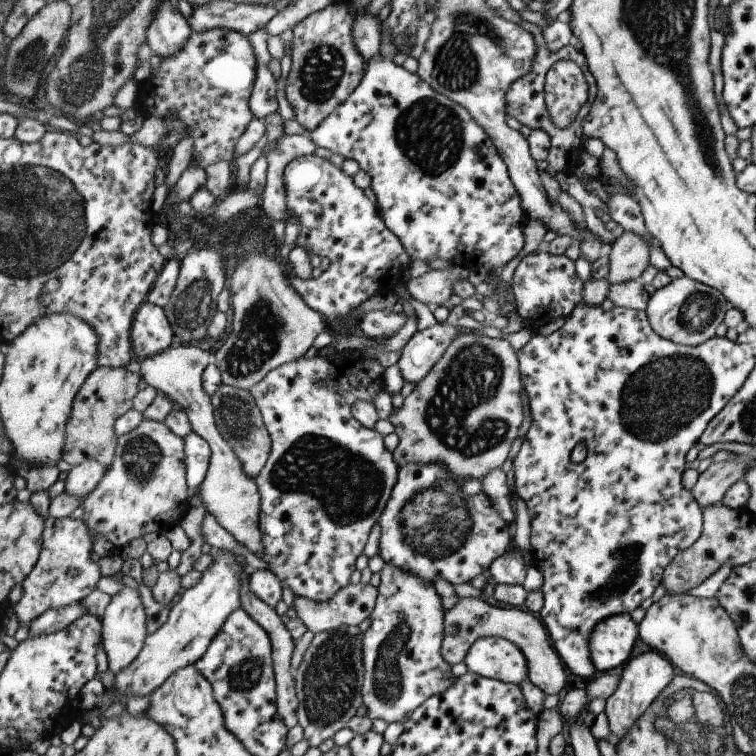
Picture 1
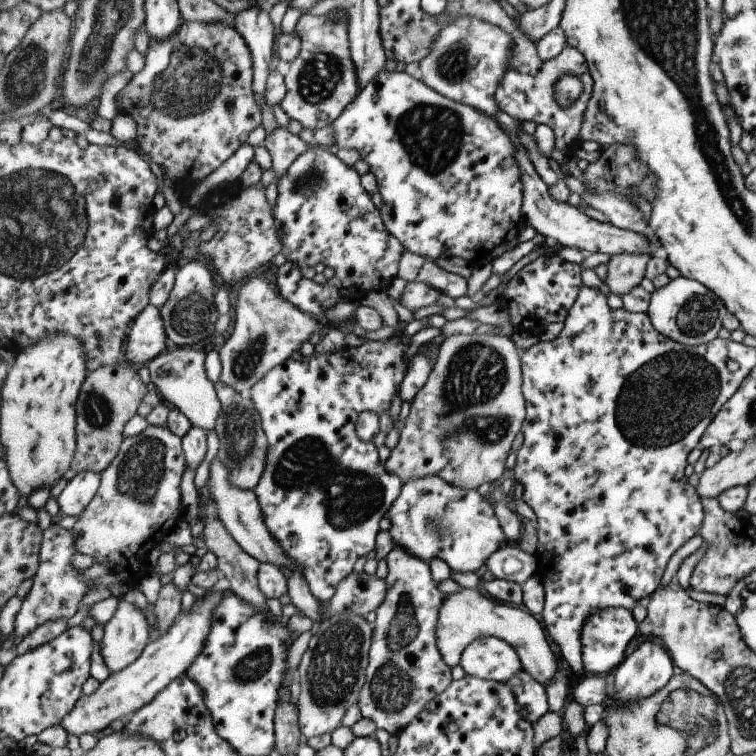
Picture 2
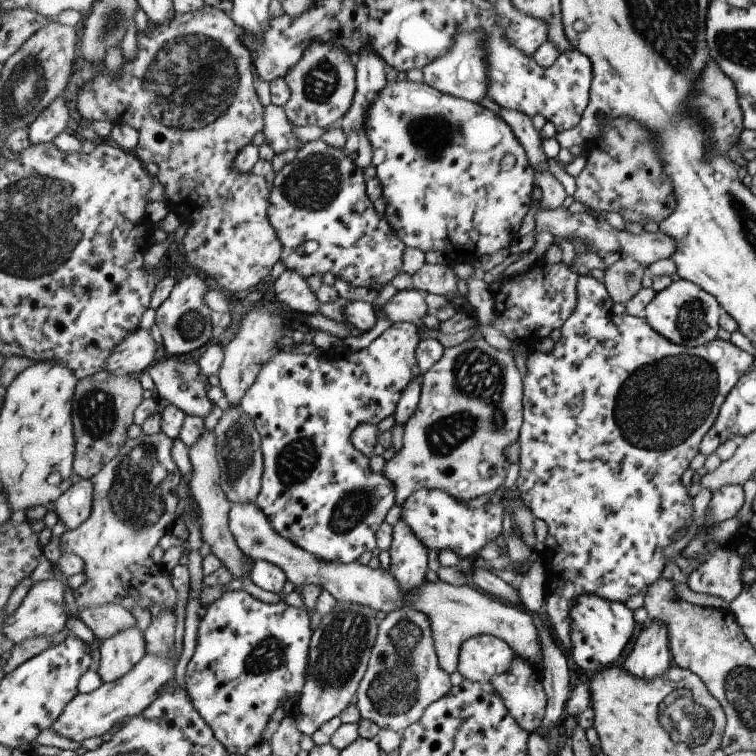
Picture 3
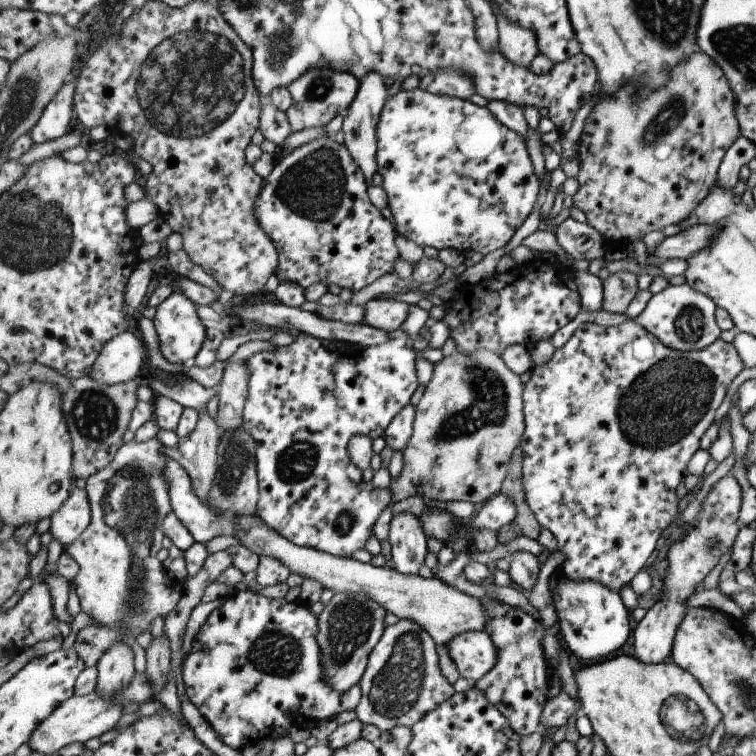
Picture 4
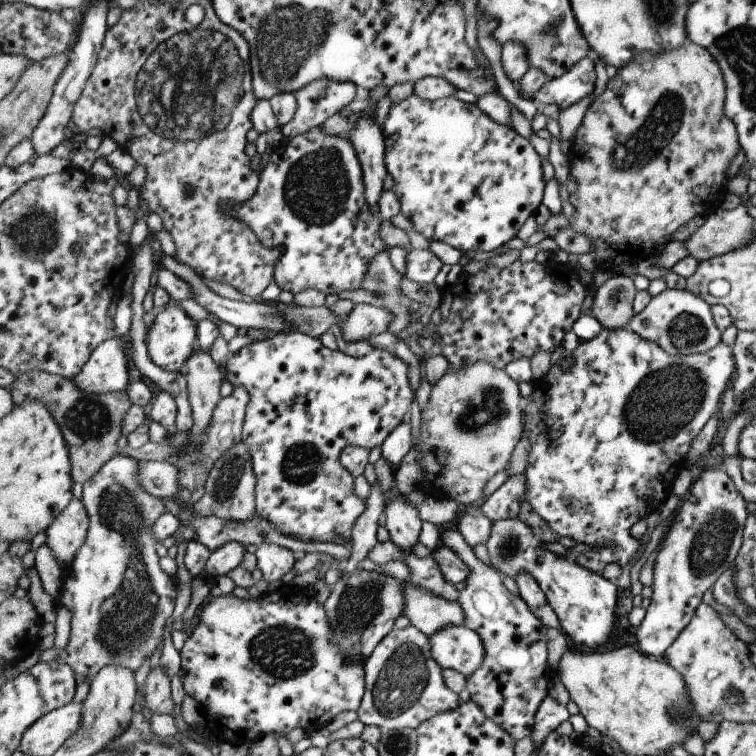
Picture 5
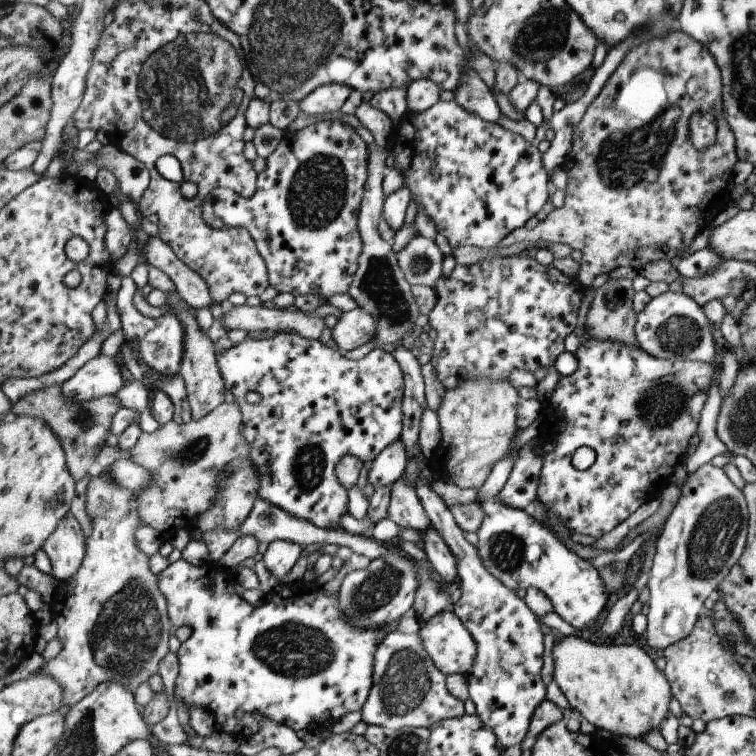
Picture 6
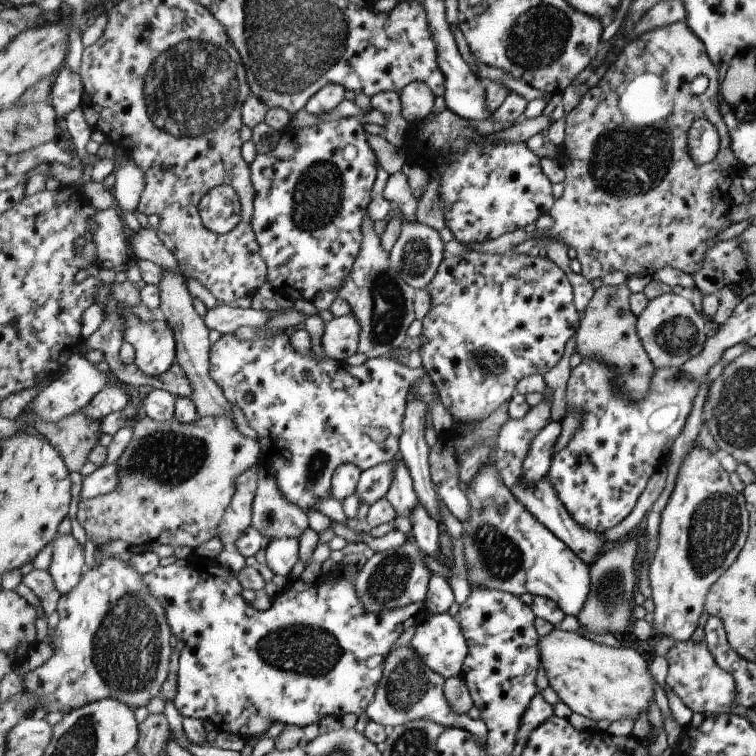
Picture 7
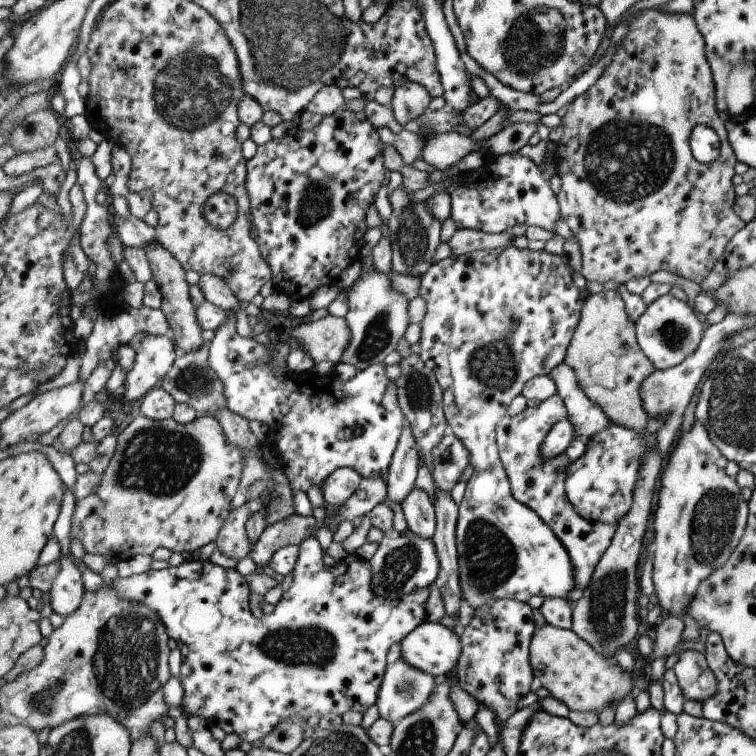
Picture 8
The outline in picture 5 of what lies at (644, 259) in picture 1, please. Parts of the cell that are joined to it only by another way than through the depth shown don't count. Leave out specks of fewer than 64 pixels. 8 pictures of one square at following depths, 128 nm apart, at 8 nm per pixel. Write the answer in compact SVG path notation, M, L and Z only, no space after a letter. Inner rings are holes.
M623 272L613 273L596 290L591 314L601 321L605 329L630 330L630 322L636 314L634 301L637 293L633 276Z

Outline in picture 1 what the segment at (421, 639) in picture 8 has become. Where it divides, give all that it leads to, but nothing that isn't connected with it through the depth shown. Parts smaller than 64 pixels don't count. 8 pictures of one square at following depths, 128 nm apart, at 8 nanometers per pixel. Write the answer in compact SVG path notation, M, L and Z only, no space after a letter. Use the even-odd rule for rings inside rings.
M483 637L469 649L464 660L467 670L482 677L520 685L529 680L528 658L524 651L505 637Z

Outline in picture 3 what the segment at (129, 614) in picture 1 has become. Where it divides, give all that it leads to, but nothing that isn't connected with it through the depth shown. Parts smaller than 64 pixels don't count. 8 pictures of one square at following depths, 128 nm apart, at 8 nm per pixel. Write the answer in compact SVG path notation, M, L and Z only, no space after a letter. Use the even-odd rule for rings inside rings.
M136 627L102 641L99 649L98 673L105 683L124 677L148 653L146 635L141 634Z

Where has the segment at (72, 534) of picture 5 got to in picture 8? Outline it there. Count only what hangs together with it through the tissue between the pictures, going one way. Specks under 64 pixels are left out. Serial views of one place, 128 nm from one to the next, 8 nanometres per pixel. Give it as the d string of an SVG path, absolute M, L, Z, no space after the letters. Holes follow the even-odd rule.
M63 557L59 562L61 570L59 576L53 581L49 600L52 610L63 618L67 618L79 610L86 590L81 570L75 566L75 562Z

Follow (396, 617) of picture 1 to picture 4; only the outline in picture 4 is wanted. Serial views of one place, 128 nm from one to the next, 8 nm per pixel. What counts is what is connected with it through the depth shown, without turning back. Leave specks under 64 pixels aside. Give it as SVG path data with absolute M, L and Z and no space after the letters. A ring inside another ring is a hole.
M412 512L393 516L388 535L392 544L393 567L399 572L417 575L429 552L427 537L422 520ZM400 619L385 629L360 685L363 698L355 710L357 718L365 725L377 725L383 732L396 727L412 728L456 693L441 670L435 639L423 625L409 619Z

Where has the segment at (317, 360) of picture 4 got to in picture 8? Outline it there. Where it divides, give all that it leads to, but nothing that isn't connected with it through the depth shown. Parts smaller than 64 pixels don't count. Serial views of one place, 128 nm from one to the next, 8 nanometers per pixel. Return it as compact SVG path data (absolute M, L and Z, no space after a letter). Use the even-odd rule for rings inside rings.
M227 312L228 317L215 330L215 336L210 342L210 365L223 381L228 407L250 422L255 420L267 426L268 433L263 445L269 445L277 454L279 464L285 465L284 470L293 489L307 492L311 485L321 487L341 467L354 467L368 479L387 478L407 418L399 402L396 381L389 380L385 365L379 363L370 366L357 372L348 381L339 380L333 372L317 376L310 371L291 371L287 362L283 370L275 372L265 366L267 360L271 360L269 350L254 339L241 336L236 312Z

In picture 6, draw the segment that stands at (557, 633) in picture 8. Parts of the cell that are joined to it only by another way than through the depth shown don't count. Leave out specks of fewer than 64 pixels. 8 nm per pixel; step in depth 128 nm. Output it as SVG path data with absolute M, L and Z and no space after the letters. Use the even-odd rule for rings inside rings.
M561 636L552 649L553 679L565 694L571 708L577 710L588 722L612 734L642 740L651 729L659 729L669 714L669 702L675 697L672 684L664 671L655 666L655 660L639 646L594 644L578 636Z

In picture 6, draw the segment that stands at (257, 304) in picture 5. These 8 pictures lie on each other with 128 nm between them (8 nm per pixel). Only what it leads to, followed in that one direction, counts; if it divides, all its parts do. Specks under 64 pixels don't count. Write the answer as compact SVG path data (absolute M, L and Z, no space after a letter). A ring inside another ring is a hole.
M150 237L140 248L148 264L166 272L176 282L178 293L195 310L208 309L209 304L215 302L210 295L208 282L189 268L161 237Z

